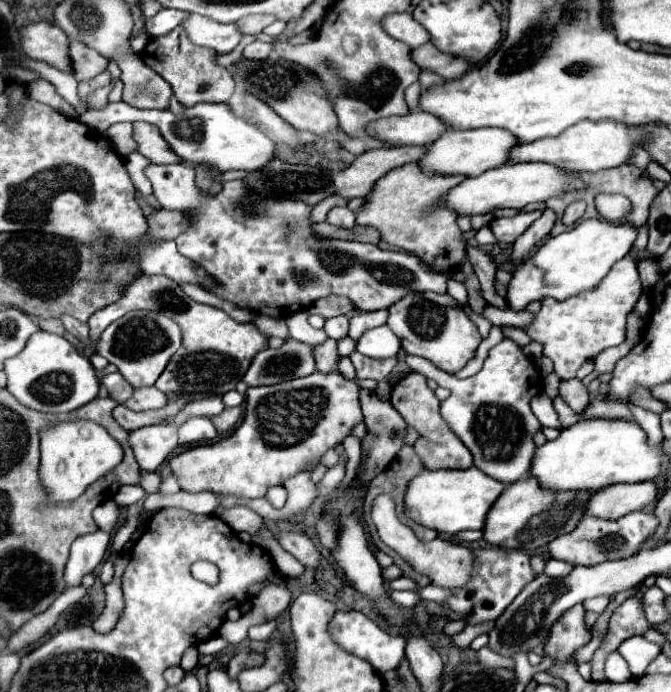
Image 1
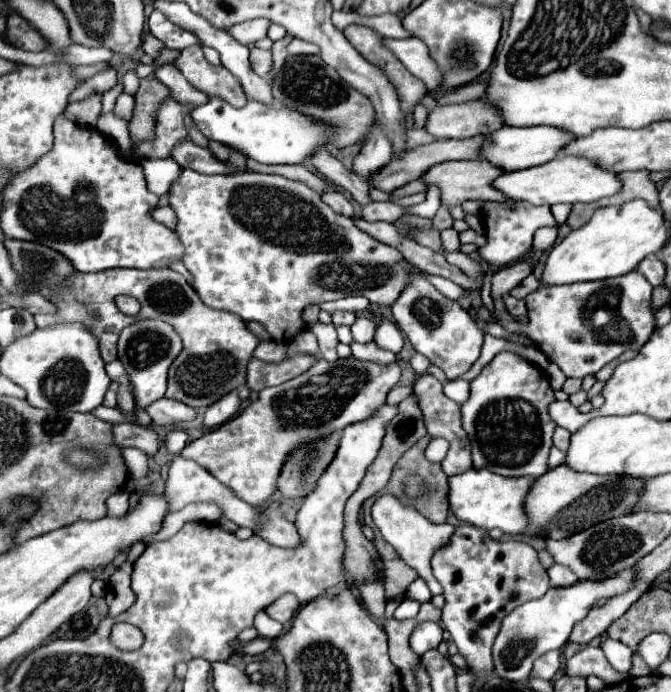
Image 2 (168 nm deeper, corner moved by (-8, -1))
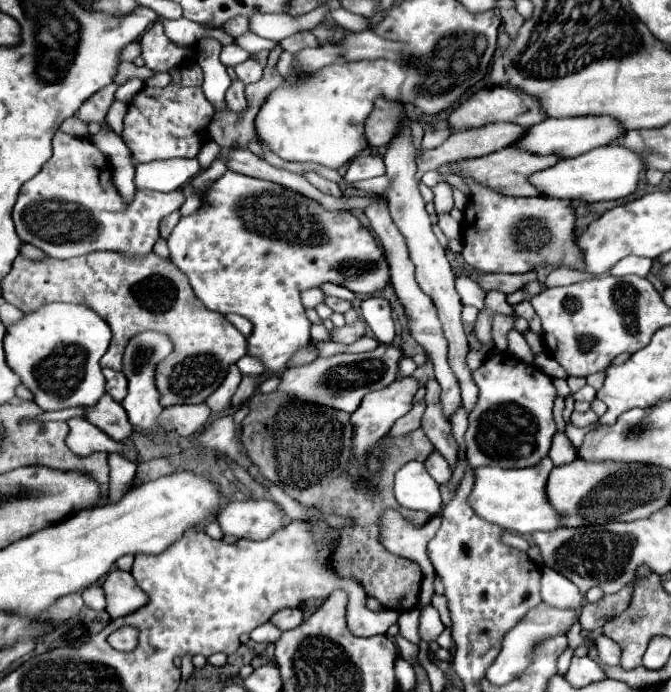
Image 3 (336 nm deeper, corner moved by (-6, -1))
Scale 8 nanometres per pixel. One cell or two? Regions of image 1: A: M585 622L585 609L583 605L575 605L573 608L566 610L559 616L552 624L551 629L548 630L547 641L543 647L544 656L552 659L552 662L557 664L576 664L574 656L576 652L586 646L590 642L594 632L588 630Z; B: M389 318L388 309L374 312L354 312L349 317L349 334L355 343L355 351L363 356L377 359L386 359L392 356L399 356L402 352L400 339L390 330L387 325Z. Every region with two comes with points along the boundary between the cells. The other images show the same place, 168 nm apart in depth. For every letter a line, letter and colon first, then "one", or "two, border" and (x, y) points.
A: one
B: two, border (386, 325), (377, 325), (367, 329), (354, 342)

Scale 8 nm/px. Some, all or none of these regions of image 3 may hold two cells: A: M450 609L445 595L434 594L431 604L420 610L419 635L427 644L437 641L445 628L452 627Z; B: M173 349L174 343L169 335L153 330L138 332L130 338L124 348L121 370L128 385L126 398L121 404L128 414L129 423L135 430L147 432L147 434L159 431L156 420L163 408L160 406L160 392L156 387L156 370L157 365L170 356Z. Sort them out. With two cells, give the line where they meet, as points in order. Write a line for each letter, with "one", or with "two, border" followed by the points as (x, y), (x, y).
A: two, border (431, 603), (438, 612), (439, 618), (445, 627)
B: one

